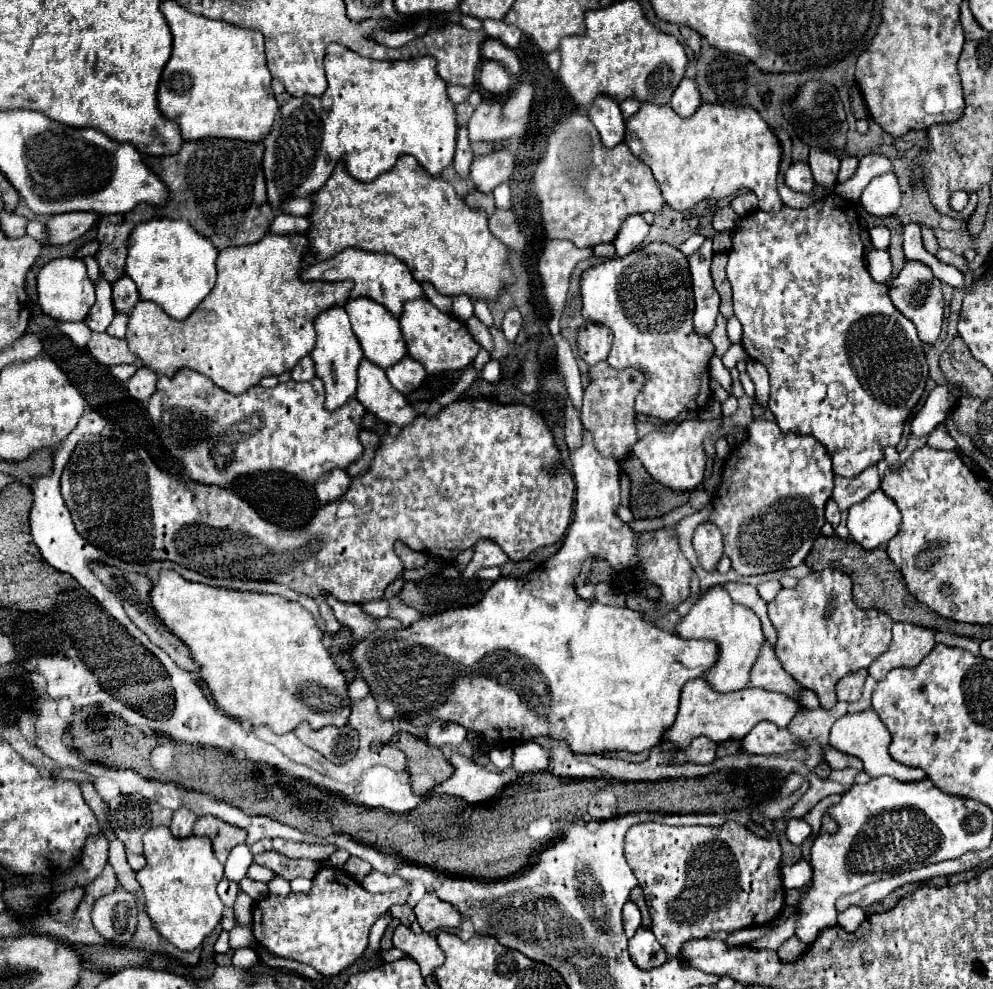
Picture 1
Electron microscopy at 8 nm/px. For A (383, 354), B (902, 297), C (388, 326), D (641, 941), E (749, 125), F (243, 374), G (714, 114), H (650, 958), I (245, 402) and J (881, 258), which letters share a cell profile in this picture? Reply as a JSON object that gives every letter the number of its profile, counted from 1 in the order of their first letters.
{"A":1,"B":2,"C":1,"D":3,"E":4,"F":5,"G":4,"H":3,"I":6,"J":7}

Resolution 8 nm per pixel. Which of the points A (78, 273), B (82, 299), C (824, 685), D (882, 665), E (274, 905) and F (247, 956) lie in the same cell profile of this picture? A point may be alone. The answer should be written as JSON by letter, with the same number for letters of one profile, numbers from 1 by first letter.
{"A":1,"B":1,"C":2,"D":3,"E":4,"F":5}

